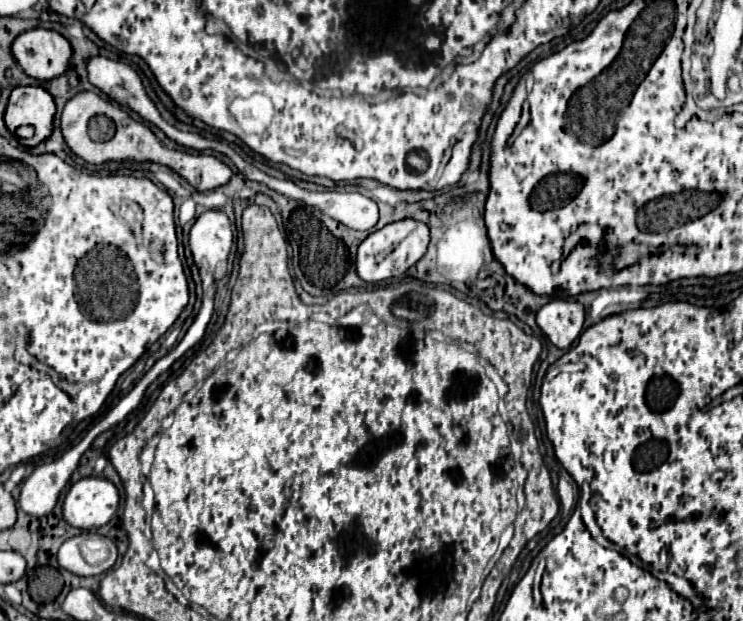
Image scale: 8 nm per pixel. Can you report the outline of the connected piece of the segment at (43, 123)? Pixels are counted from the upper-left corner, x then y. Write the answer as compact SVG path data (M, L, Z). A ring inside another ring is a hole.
M17 86L11 90L7 108L5 108L5 126L9 132L15 128L29 124L35 128L33 138L21 140L23 146L33 148L43 142L53 128L55 116L55 102L51 94L41 86Z

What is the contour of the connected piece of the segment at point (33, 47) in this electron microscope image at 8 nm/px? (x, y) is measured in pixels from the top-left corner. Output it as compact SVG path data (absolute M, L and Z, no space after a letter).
M33 28L11 44L11 54L23 72L37 80L51 80L61 76L71 60L69 42L55 30Z

